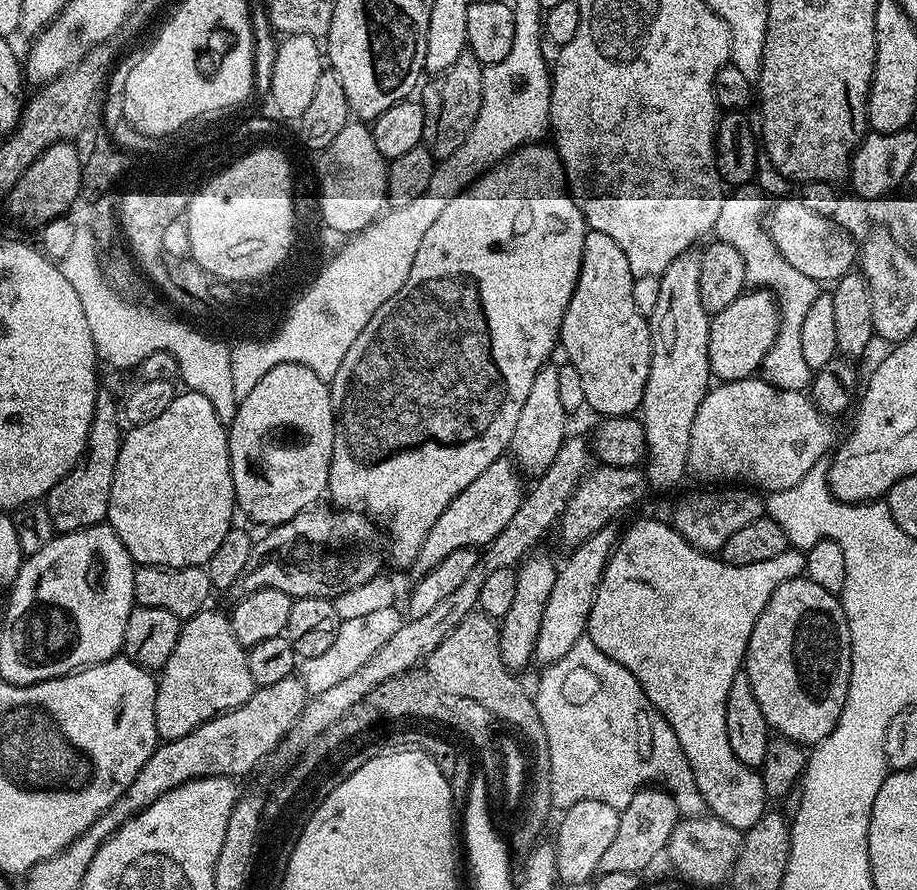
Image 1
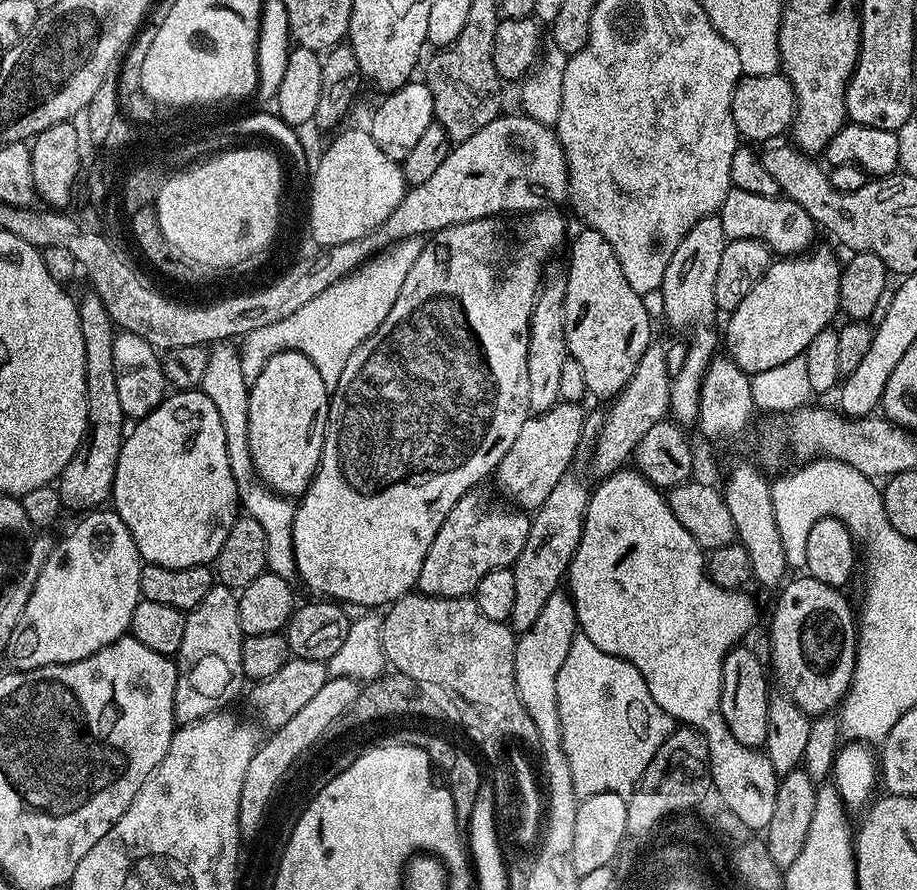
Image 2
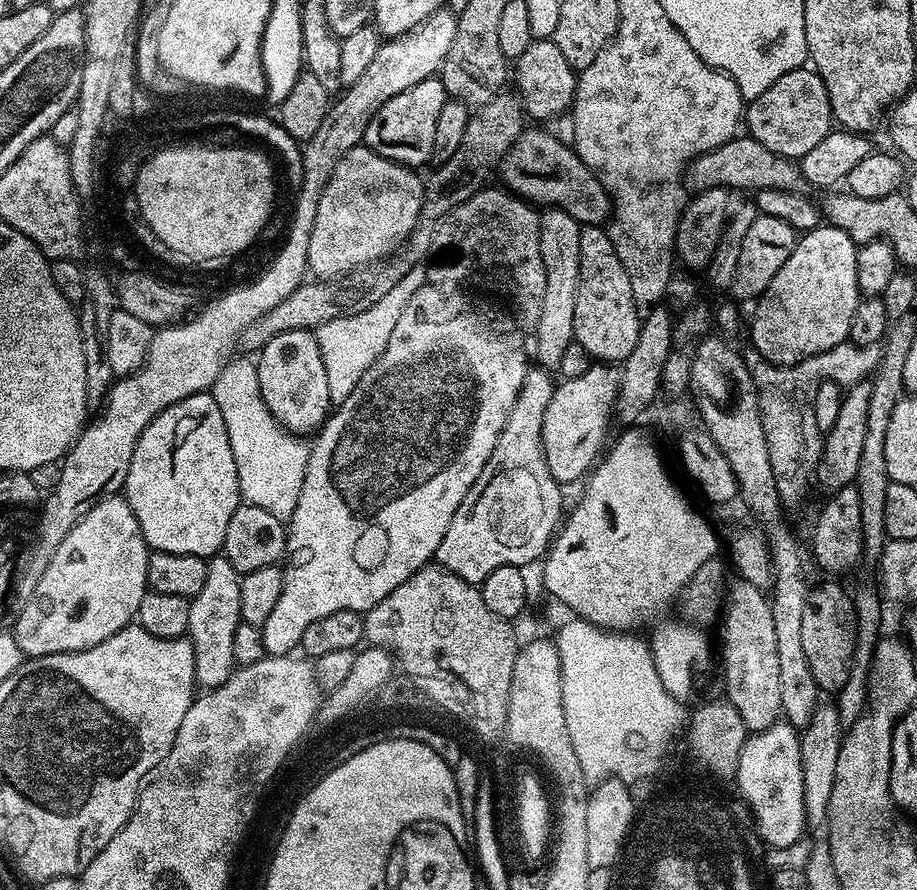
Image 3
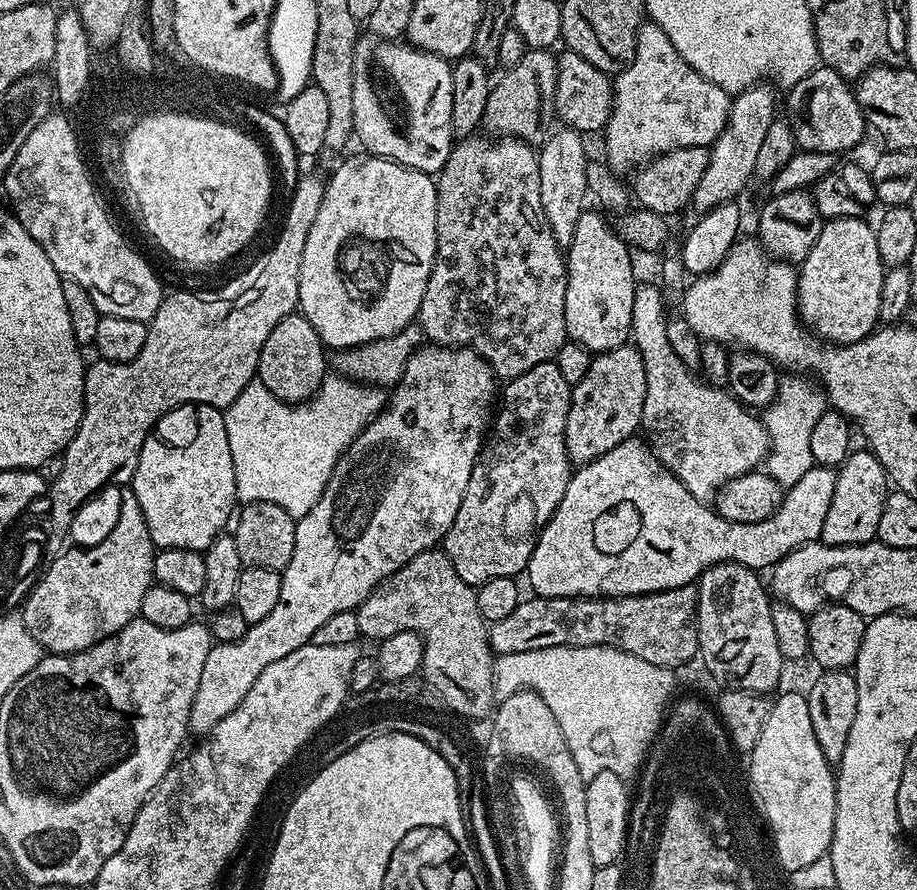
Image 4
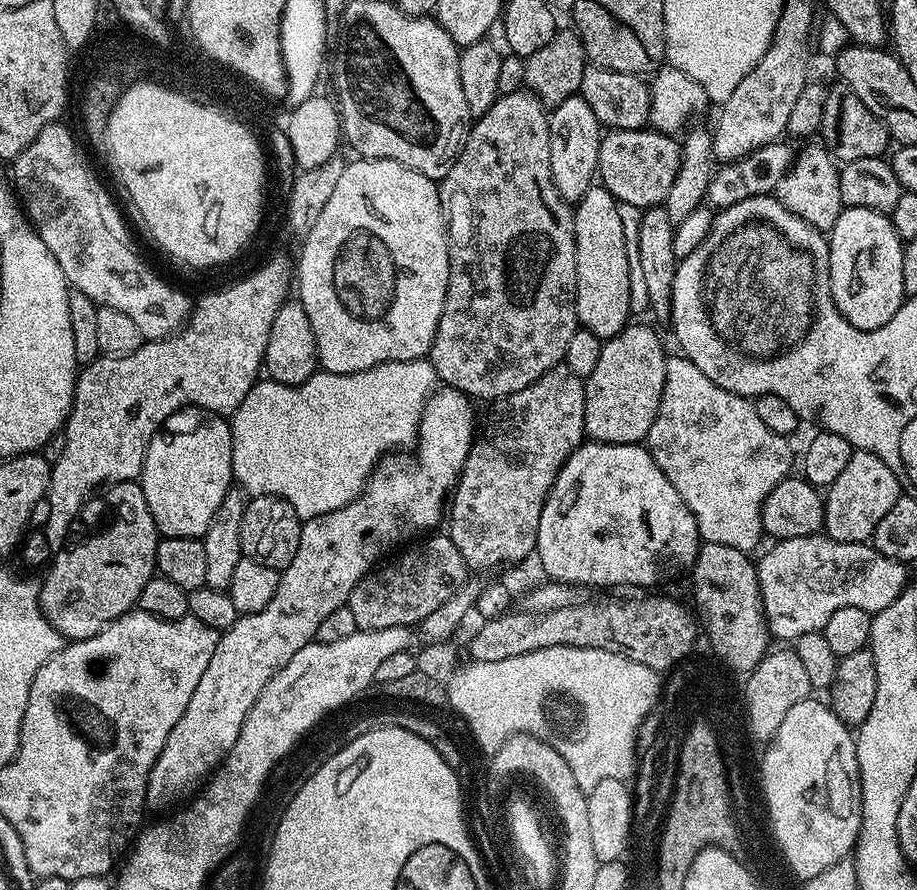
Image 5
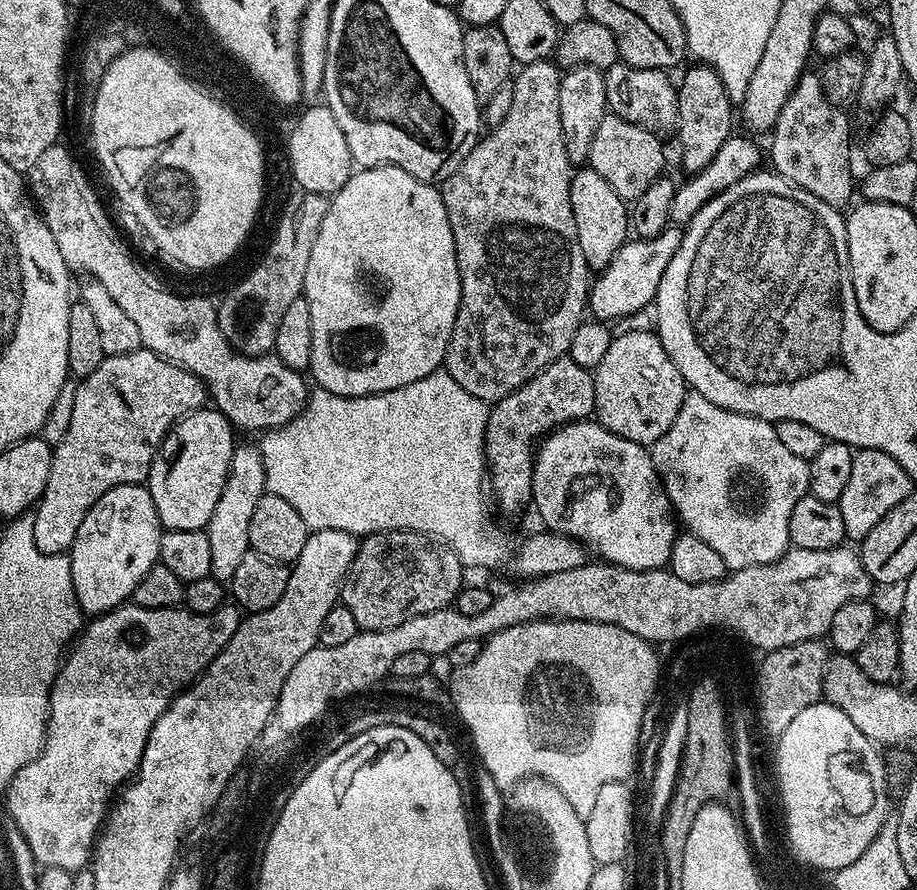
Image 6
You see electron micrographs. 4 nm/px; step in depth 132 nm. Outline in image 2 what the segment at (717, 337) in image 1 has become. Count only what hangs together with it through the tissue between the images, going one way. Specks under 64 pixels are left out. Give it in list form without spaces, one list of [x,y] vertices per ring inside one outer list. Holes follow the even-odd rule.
[[[818,246],[791,258],[773,259],[766,274],[754,282],[754,290],[727,317],[728,329],[722,332],[726,354],[749,374],[803,356],[815,336],[840,312],[841,267],[830,249]]]

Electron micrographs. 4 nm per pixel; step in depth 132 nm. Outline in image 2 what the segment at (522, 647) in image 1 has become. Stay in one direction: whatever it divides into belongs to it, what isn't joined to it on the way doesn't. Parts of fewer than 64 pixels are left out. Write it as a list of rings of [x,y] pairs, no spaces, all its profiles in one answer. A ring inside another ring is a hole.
[[[571,468],[550,490],[542,506],[533,511],[530,535],[511,567],[514,574],[514,605],[508,624],[514,632],[519,634],[528,630],[546,606],[547,598],[559,591],[580,544],[590,496],[590,486],[586,484],[583,474],[578,468]]]

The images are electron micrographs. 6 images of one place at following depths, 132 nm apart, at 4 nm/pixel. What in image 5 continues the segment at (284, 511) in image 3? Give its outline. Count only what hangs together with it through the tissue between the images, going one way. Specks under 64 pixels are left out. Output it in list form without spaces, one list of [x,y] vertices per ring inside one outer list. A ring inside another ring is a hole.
[[[431,360],[379,364],[358,374],[330,374],[318,370],[301,384],[279,384],[271,378],[257,379],[230,416],[232,475],[249,497],[280,496],[300,515],[301,521],[330,514],[360,497],[372,469],[381,459],[415,445],[420,419],[438,381]]]

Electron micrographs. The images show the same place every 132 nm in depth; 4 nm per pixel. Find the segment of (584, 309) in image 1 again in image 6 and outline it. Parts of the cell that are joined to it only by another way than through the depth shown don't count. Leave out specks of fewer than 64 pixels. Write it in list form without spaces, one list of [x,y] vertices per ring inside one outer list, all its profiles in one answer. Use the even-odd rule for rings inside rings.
[[[584,166],[572,177],[570,210],[574,210],[574,226],[578,226],[578,246],[582,246],[582,258],[586,258],[589,269],[603,270],[629,239],[629,205],[621,196],[614,194],[614,189],[606,183],[602,174]]]

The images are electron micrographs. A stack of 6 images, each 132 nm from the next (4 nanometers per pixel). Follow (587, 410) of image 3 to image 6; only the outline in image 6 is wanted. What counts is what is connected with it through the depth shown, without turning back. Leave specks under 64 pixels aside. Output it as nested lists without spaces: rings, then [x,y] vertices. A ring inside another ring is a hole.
[[[655,331],[632,332],[613,336],[610,350],[598,362],[594,382],[595,419],[606,430],[635,444],[651,446],[678,418],[686,395],[686,385],[678,366],[666,354]]]

